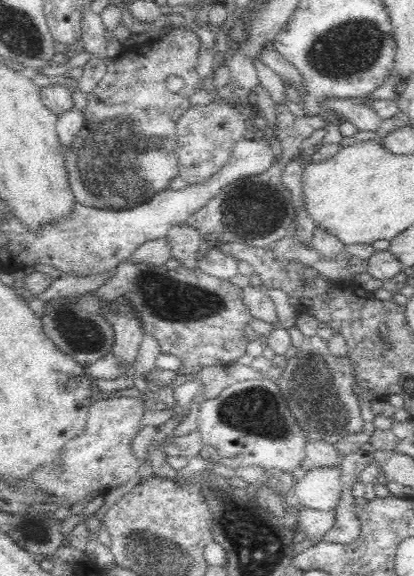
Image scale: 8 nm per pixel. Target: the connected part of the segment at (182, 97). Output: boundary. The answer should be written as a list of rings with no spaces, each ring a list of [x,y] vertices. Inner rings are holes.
[[[176,28],[160,40],[134,46],[132,50],[136,52],[120,52],[116,60],[110,59],[106,73],[87,94],[83,128],[64,152],[69,187],[76,202],[96,208],[132,208],[162,191],[175,178],[174,142],[178,120],[190,108],[192,96],[202,89],[201,79],[196,72],[200,49],[201,41],[196,32],[190,28]],[[170,76],[182,78],[183,86],[179,91],[168,89],[166,80]]]

